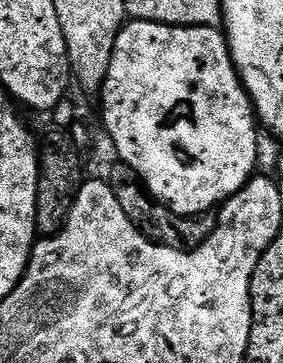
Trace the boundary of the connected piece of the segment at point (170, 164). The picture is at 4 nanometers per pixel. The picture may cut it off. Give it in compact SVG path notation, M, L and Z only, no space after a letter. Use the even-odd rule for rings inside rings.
M136 20L126 21L122 26L119 36L115 42L115 52L111 58L111 68L107 70L107 80L101 85L99 91L99 99L101 98L101 118L105 121L105 130L109 133L109 138L113 141L113 146L117 149L116 157L120 161L126 162L128 166L137 174L140 178L142 186L149 191L150 195L161 205L166 206L168 210L173 211L175 214L202 214L208 210L216 211L218 207L225 203L231 196L235 196L240 192L246 184L249 183L250 178L254 177L255 171L253 170L257 166L257 130L259 131L259 118L253 109L253 99L247 91L245 91L245 83L243 79L237 74L237 67L235 65L234 55L229 52L229 44L226 35L222 33L216 26L168 26L162 22L139 22Z

